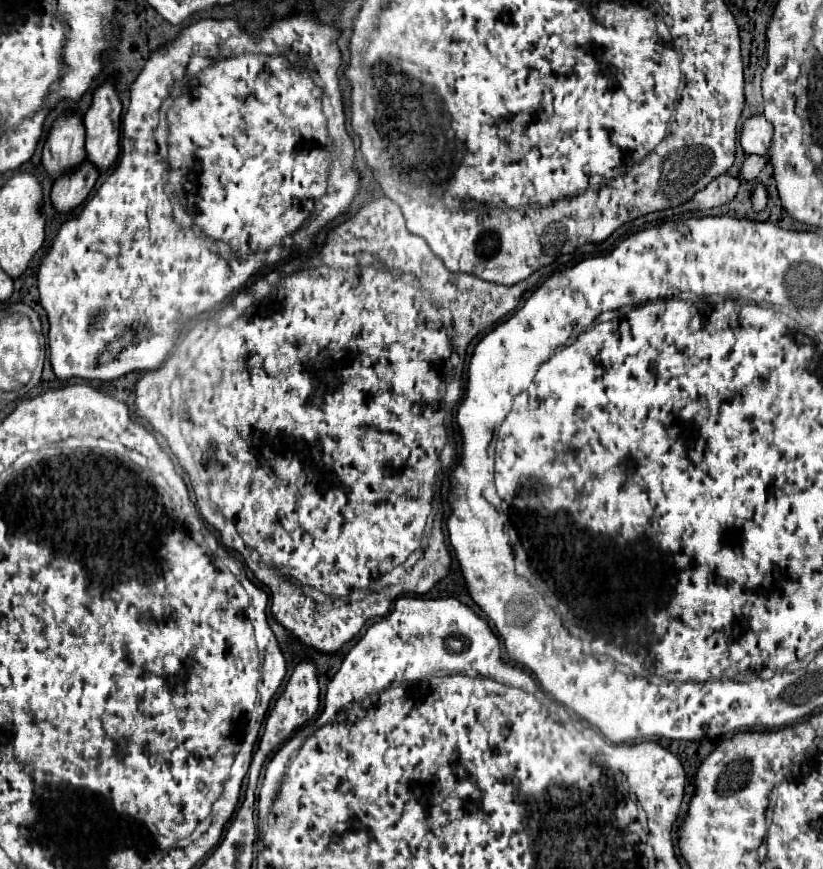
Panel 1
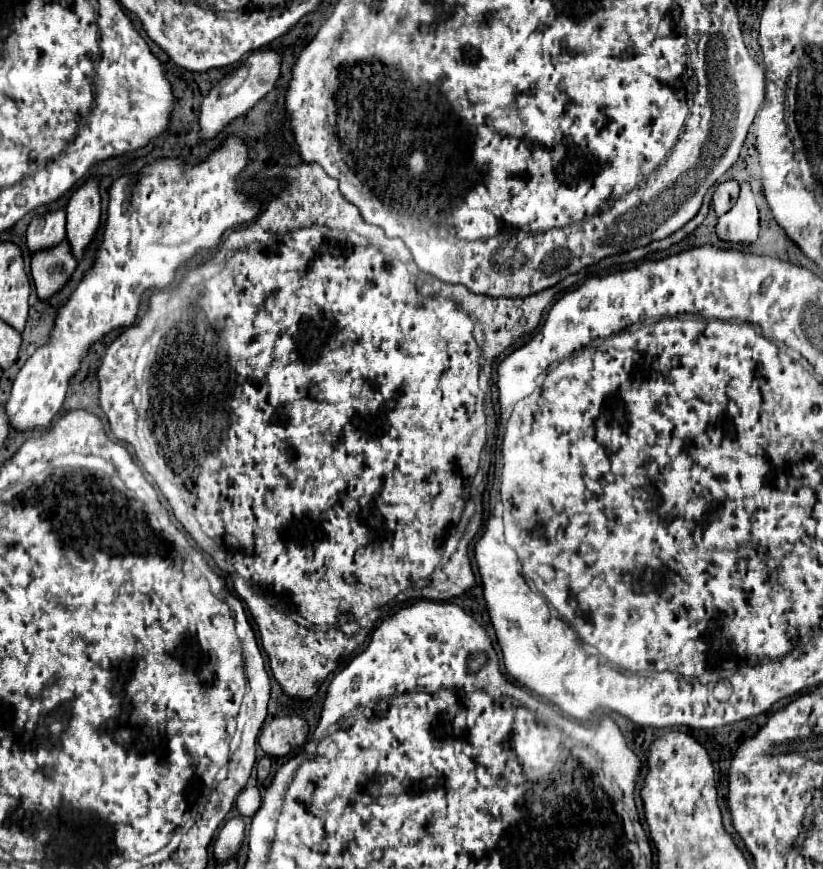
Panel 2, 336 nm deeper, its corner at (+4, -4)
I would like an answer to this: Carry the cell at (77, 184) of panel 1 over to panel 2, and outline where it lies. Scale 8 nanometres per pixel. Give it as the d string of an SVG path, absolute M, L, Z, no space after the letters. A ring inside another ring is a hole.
M67 240L53 250L43 250L31 260L31 280L39 300L51 300L71 280L77 268L75 258L69 254Z

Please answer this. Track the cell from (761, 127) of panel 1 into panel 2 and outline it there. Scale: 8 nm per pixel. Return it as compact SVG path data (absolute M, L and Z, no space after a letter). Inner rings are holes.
M741 184L741 194L735 206L717 220L717 236L723 242L753 244L759 234L759 210L751 186Z

